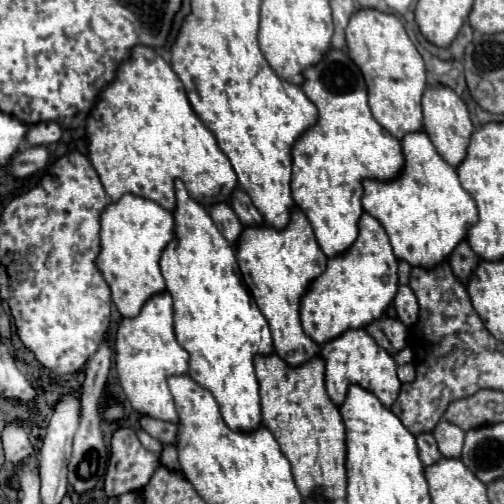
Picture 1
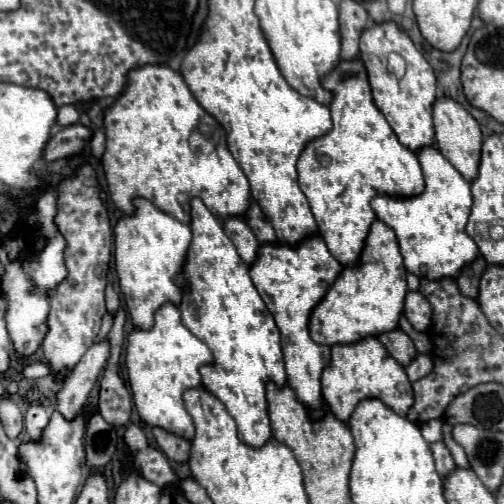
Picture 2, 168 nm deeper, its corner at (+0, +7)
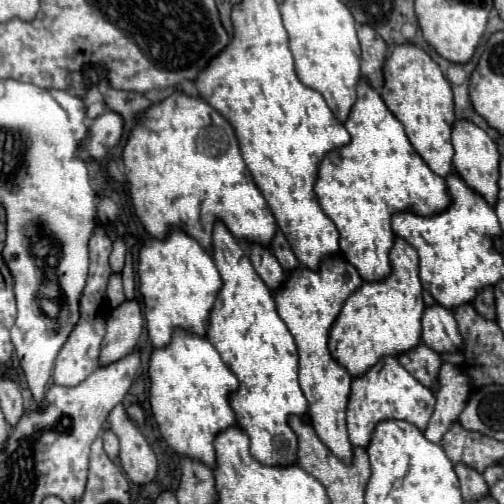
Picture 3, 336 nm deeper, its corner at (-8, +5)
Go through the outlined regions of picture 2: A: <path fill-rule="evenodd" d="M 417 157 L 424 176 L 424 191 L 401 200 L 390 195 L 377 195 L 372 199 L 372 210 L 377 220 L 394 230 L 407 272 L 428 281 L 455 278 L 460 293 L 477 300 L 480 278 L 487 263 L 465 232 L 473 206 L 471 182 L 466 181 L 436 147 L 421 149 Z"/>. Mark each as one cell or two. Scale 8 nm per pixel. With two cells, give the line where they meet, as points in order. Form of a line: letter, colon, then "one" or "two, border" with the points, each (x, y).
A: two, border (478, 255), (461, 269), (456, 278)

